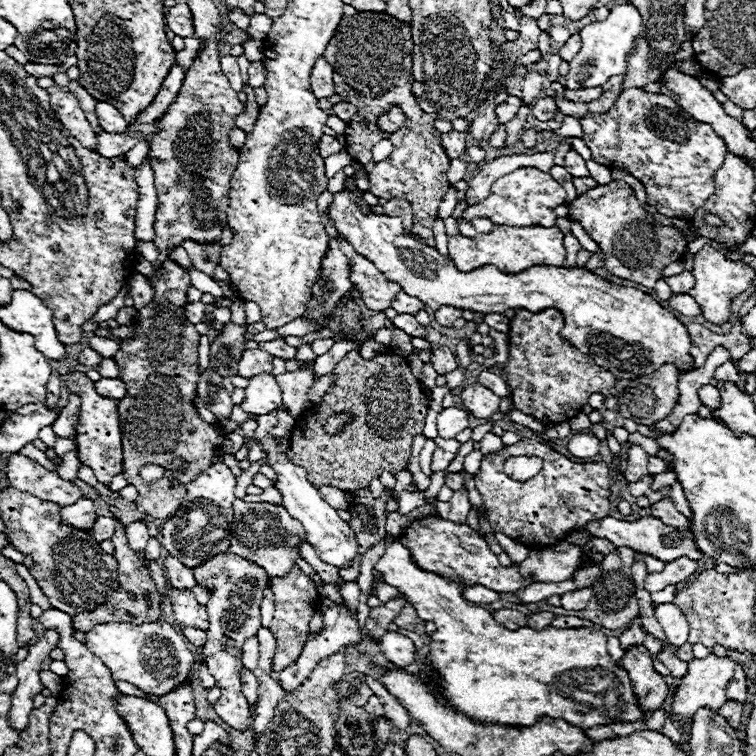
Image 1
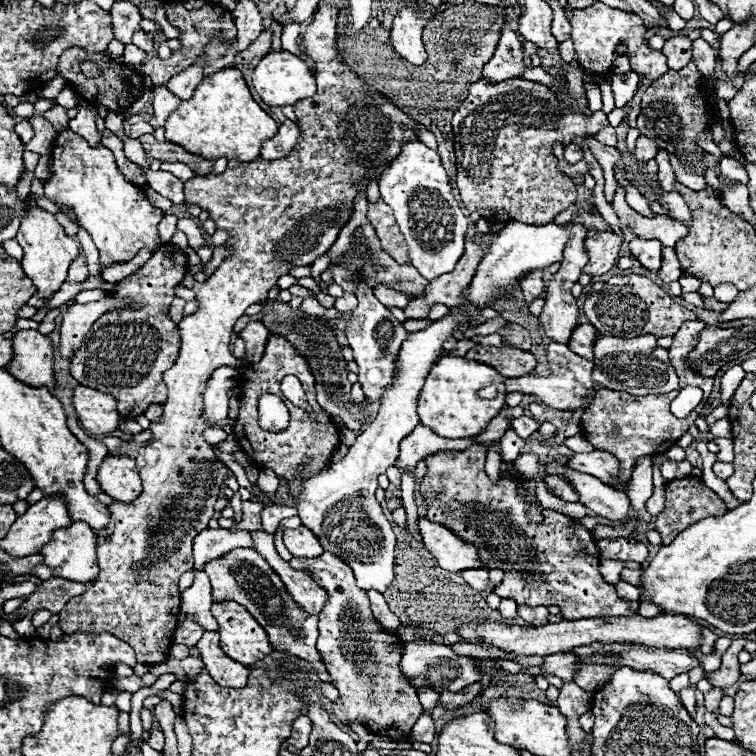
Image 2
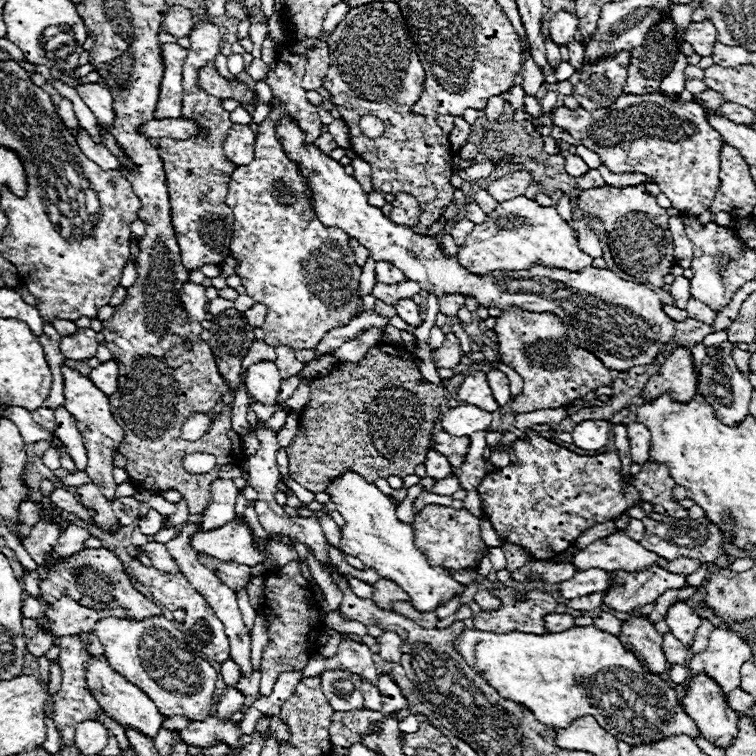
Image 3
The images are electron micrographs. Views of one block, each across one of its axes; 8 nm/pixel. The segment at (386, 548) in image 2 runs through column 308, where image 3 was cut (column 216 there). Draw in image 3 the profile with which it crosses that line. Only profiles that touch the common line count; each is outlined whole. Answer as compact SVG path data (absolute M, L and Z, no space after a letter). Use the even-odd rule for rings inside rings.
M216 478L210 484L210 504L202 512L202 518L198 522L196 532L206 532L224 526L226 522L234 520L234 504L236 504L238 488L232 480Z

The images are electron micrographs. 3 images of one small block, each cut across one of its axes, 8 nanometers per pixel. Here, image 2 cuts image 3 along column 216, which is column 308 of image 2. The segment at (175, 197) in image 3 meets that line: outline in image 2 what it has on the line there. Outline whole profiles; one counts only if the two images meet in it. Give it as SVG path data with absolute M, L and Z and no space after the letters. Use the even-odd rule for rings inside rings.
M324 4L324 6L320 6L320 8L316 10L312 24L308 26L308 30L306 30L306 34L304 34L304 52L316 60L316 72L314 72L314 78L316 78L316 82L318 82L318 92L316 92L316 96L312 96L312 98L304 98L302 102L296 102L296 104L294 104L294 112L296 112L296 118L298 118L300 130L302 130L302 138L300 138L300 142L294 146L294 150L292 150L288 156L280 158L280 160L262 160L262 158L258 158L258 160L254 160L254 162L228 162L228 170L224 170L224 172L218 174L218 176L206 176L206 178L196 176L196 178L184 182L184 194L186 194L186 202L184 202L184 206L194 204L194 206L198 206L202 210L208 210L208 212L210 212L210 218L216 222L216 228L220 228L220 230L228 230L228 232L230 232L230 240L228 240L228 244L232 244L232 248L236 250L236 254L230 256L230 258L226 258L226 260L218 266L216 274L210 276L206 282L196 282L196 280L192 278L192 274L188 274L188 276L182 280L182 286L186 286L186 288L190 288L190 290L196 292L196 300L200 302L200 308L198 308L196 314L182 318L182 322L178 324L178 326L180 326L180 334L182 334L182 344L180 344L180 356L178 356L176 364L174 364L170 370L164 372L164 382L166 382L166 386L168 386L168 400L166 400L166 404L164 404L164 416L162 416L162 422L160 422L160 424L158 424L158 422L152 424L152 428L150 428L150 432L152 432L152 440L150 440L150 444L142 446L142 448L138 450L138 454L136 454L136 466L138 466L138 472L140 472L140 478L142 478L142 486L144 486L144 488L142 488L142 494L140 494L134 502L130 502L130 504L114 502L114 504L108 506L108 510L110 510L110 522L108 522L106 530L96 532L96 536L98 536L98 538L96 538L96 544L98 544L96 554L98 554L98 566L100 566L100 572L98 572L98 576L96 576L94 580L90 580L90 582L86 584L86 592L80 594L80 596L70 598L68 604L64 606L64 610L58 614L58 616L60 616L60 628L62 628L64 634L74 634L74 632L78 632L78 630L86 630L86 632L94 632L94 634L100 634L100 632L112 632L116 638L128 642L128 644L134 648L136 658L138 658L140 664L160 664L160 662L166 660L166 656L168 656L168 652L170 652L172 636L174 636L174 630L176 630L176 626L178 626L178 618L176 618L176 616L178 616L178 612L180 612L178 578L180 578L186 570L192 570L192 568L194 568L194 566L192 566L192 542L194 542L194 538L196 538L202 530L208 528L208 522L210 522L210 518L214 516L214 504L216 504L218 492L220 492L220 488L222 488L222 484L224 484L224 476L226 476L226 472L230 472L224 464L220 464L220 462L216 460L214 452L210 450L208 442L204 440L204 430L208 430L210 424L204 422L204 418L202 418L202 394L204 394L204 390L206 390L206 380L210 378L210 374L212 374L218 366L224 366L224 364L234 366L236 360L238 360L238 358L232 356L232 352L230 352L230 348L228 348L228 344L230 344L230 336L232 336L232 328L234 328L236 320L238 320L240 316L244 316L244 312L246 312L248 306L252 306L252 304L256 304L256 302L268 298L268 290L274 288L274 286L276 286L276 280L278 280L280 276L288 274L290 268L312 264L318 256L322 256L324 252L330 250L330 246L332 246L332 244L336 242L336 238L338 238L338 232L342 230L342 226L348 222L348 218L350 218L350 214L352 214L352 206L350 206L350 204L352 204L356 192L360 190L360 186L362 186L362 178L364 178L364 174L368 172L368 168L374 168L376 164L384 164L384 162L390 164L390 162L398 156L398 152L400 152L400 144L402 144L402 138L400 138L400 136L402 136L402 132L404 132L404 126L408 126L408 128L412 128L412 130L416 128L414 120L408 118L402 110L398 110L396 106L388 104L382 96L372 96L372 94L364 88L364 82L350 70L350 66L346 66L346 64L340 60L340 56L338 56L338 52L336 52L336 48L334 48L334 42L336 42L336 18L338 18L338 10L332 8L332 6L326 6L326 4Z

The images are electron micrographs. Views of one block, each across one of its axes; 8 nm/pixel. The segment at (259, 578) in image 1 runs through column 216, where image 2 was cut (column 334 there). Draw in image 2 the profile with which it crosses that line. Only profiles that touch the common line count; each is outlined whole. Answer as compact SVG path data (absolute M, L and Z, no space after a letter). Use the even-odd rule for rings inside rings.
M324 552L318 558L292 558L290 566L310 574L328 594L328 600L318 614L318 652L338 688L338 700L332 702L332 714L346 726L358 722L372 734L408 740L422 706L414 686L410 686L408 678L400 672L400 640L376 624L366 590L356 586L350 566L330 552Z

